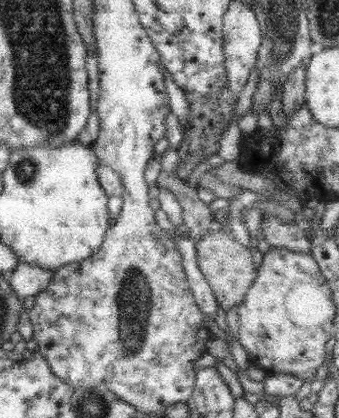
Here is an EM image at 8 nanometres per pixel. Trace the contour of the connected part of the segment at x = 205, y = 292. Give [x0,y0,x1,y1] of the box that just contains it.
[176,237,221,317]

